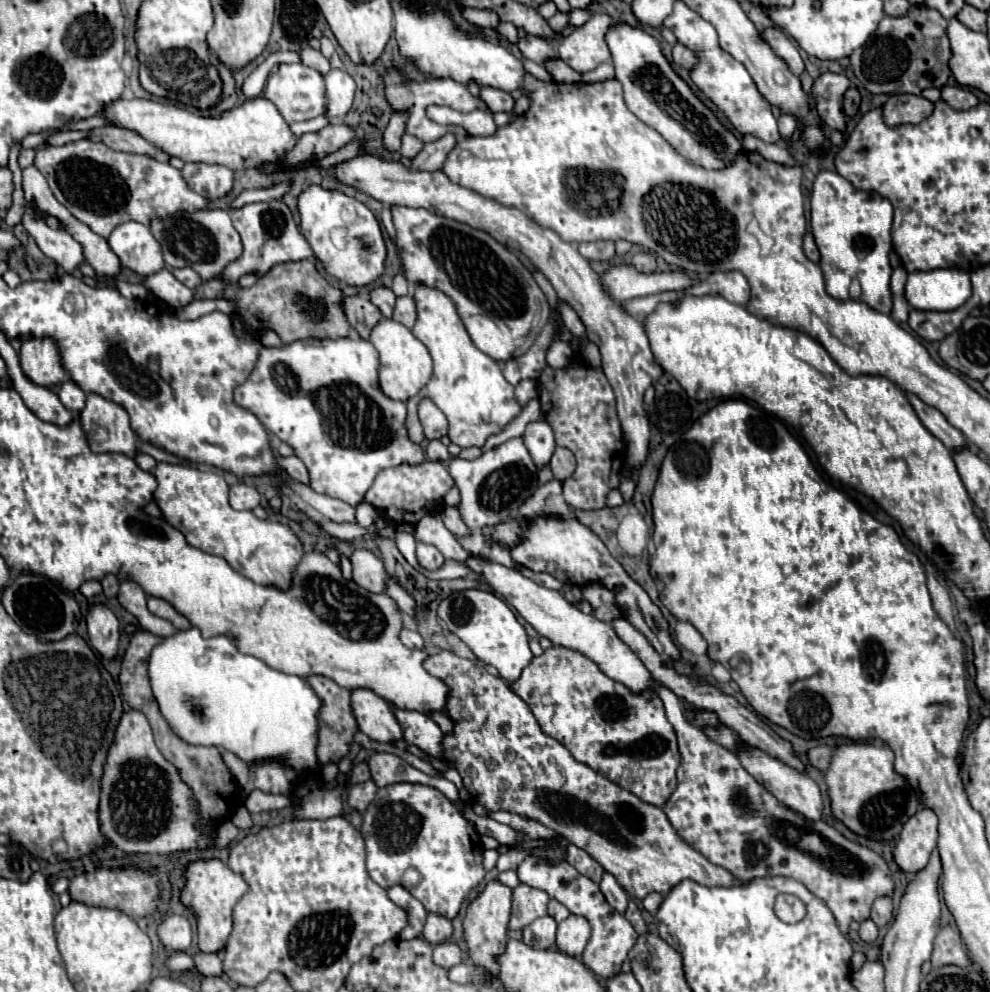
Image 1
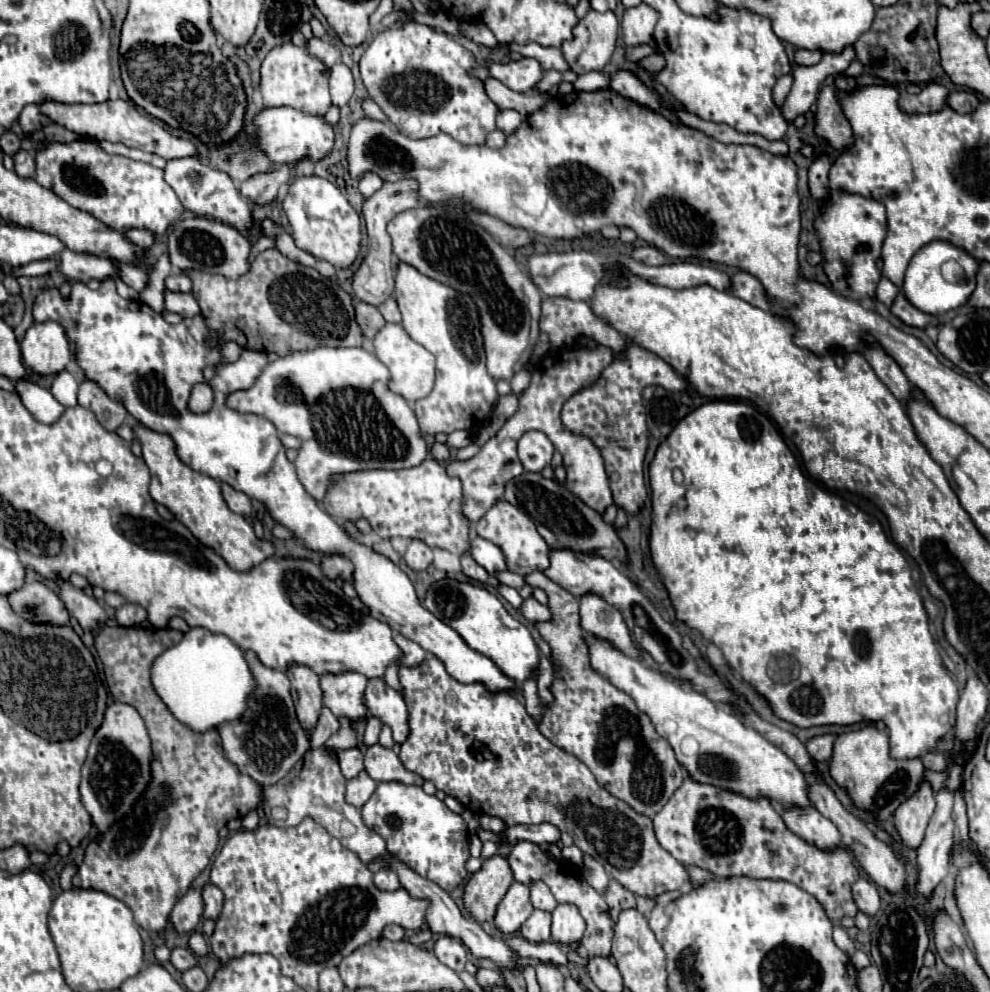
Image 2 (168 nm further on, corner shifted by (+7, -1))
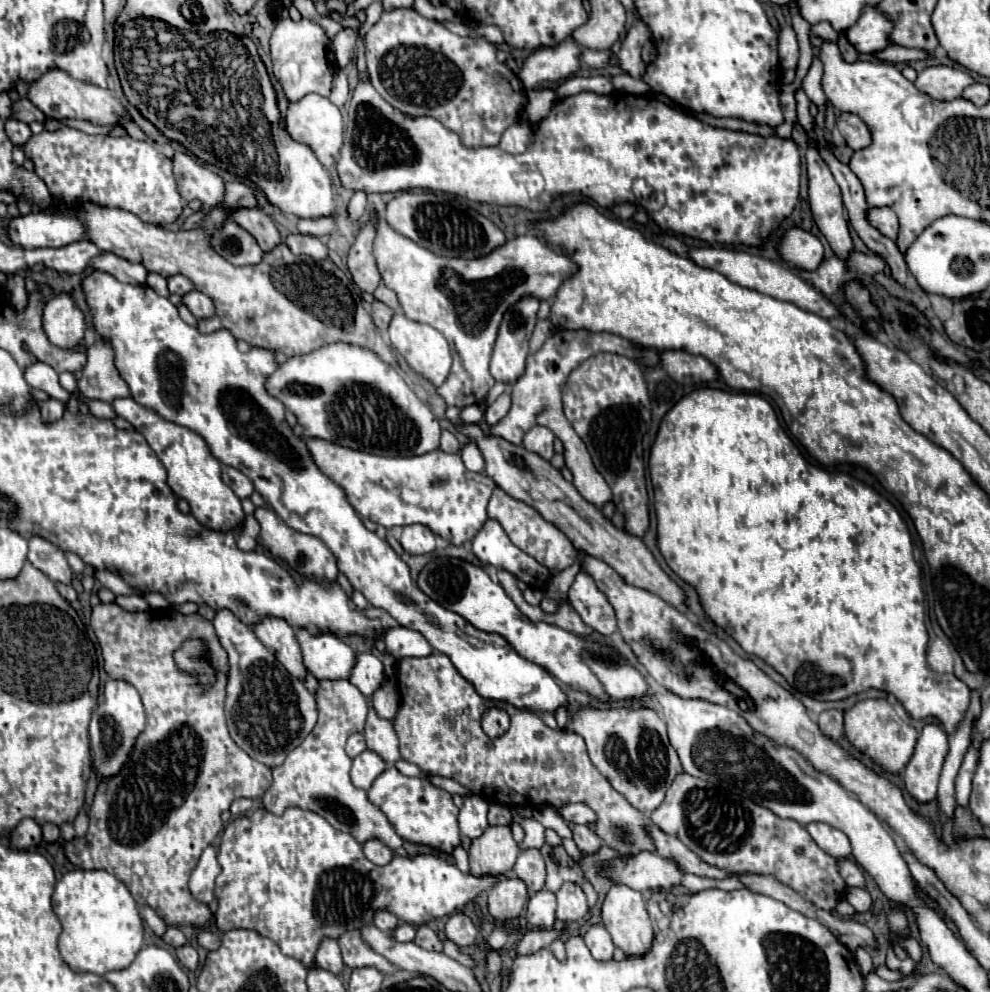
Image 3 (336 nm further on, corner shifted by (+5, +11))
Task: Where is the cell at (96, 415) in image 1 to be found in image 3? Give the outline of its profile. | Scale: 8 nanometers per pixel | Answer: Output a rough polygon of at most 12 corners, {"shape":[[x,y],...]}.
{"shape":[[99,339],[87,349],[79,391],[111,403],[129,397],[113,347]]}

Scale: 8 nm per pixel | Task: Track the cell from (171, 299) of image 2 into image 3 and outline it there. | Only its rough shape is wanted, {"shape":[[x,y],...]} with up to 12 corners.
{"shape":[[191,291],[183,297],[183,305],[197,317],[215,315],[213,301]]}

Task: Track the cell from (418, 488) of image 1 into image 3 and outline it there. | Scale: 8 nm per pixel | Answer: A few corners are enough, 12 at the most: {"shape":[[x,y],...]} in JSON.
{"shape":[[315,437],[357,513],[463,545],[495,483],[459,453],[381,457]]}

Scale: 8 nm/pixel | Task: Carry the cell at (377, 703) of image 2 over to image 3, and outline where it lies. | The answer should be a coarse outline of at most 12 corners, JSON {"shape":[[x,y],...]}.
{"shape":[[355,653],[349,681],[365,695],[383,683],[375,653]]}

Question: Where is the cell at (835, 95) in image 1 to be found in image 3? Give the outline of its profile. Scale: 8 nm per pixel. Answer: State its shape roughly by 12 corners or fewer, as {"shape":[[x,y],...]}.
{"shape":[[841,113],[837,129],[855,151],[871,145],[871,131],[857,115]]}

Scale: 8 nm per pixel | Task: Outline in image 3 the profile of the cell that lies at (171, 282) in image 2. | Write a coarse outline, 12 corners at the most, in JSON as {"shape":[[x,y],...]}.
{"shape":[[173,275],[169,291],[185,295],[193,291],[193,283],[183,275]]}

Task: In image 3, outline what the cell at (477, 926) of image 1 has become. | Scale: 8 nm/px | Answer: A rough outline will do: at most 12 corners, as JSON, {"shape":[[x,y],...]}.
{"shape":[[489,825],[469,847],[473,875],[509,873],[511,825]]}

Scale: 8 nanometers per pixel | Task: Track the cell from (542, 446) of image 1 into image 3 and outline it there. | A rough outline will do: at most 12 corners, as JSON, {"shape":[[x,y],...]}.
{"shape":[[541,425],[529,429],[523,447],[541,455],[553,457],[555,435]]}

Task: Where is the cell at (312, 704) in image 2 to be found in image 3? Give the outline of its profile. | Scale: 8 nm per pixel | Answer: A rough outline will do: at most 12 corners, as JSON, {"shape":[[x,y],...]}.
{"shape":[[263,617],[249,629],[297,679],[305,677],[293,627]]}

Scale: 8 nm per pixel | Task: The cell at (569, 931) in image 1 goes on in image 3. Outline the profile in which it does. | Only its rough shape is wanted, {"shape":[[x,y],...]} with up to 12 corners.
{"shape":[[577,883],[557,891],[557,919],[573,923],[585,917],[587,897]]}

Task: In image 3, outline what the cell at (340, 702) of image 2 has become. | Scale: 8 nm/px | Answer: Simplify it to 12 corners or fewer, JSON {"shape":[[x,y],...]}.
{"shape":[[295,627],[317,679],[349,679],[355,651],[333,633]]}

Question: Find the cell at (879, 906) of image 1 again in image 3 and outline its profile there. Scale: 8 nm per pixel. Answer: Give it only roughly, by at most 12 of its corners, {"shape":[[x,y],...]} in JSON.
{"shape":[[849,859],[839,861],[847,885],[865,887],[863,871]]}

